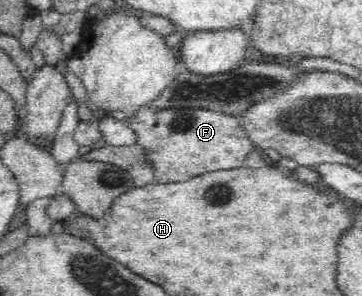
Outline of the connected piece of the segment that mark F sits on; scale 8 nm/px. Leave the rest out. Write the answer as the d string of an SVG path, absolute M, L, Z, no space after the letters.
M143 105L130 110L124 119L145 147L145 155L155 163L157 182L179 182L193 175L227 170L245 165L246 156L255 148L241 119L203 108L169 108L161 110Z

